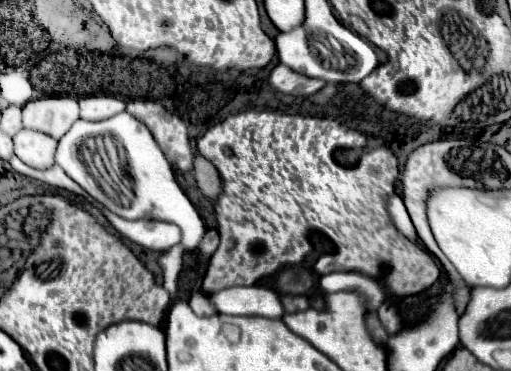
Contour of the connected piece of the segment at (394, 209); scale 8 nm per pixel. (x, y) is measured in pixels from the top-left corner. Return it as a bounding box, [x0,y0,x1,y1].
[387,195,423,249]

